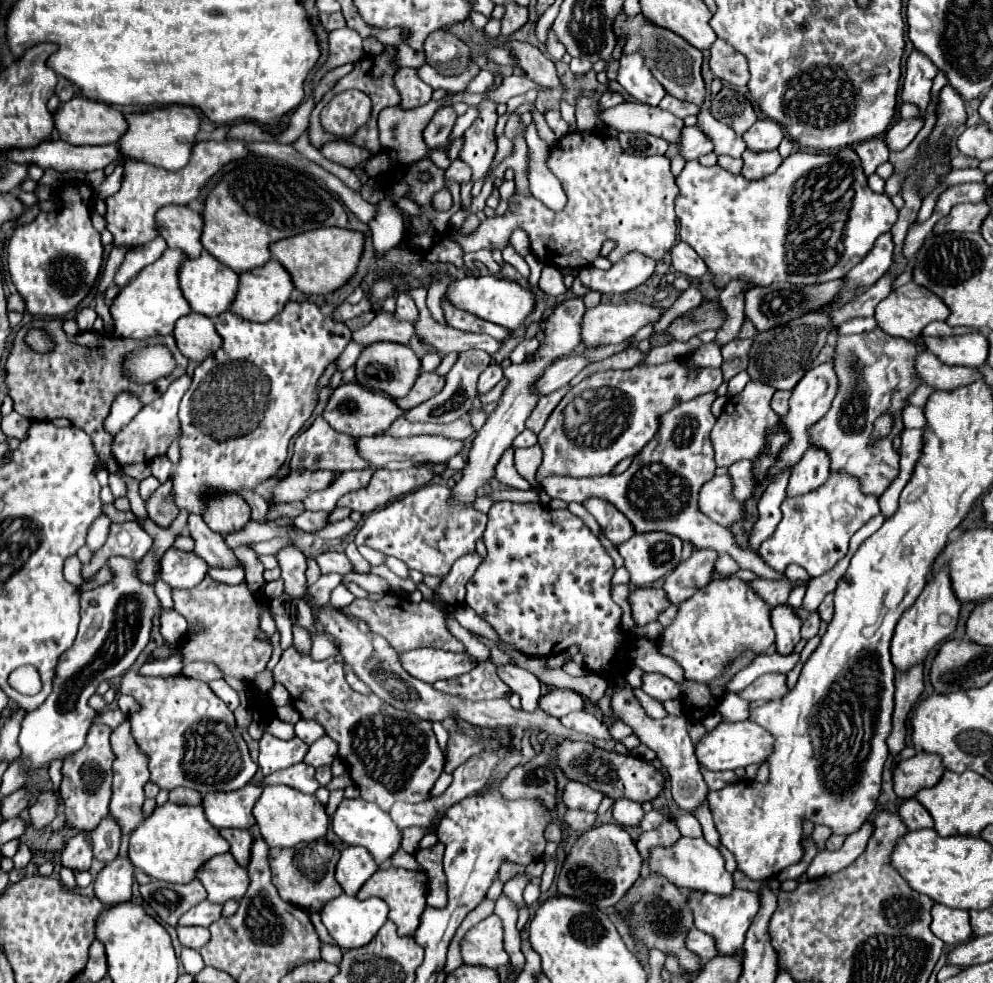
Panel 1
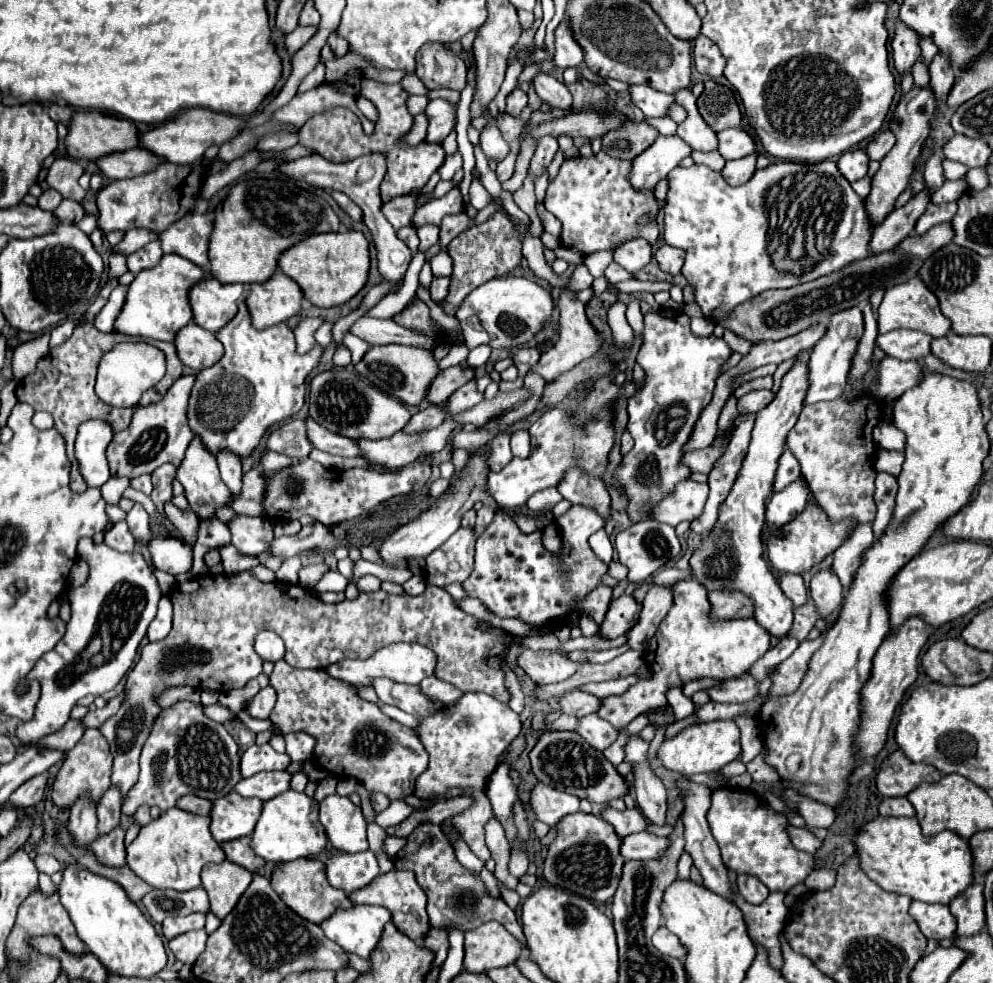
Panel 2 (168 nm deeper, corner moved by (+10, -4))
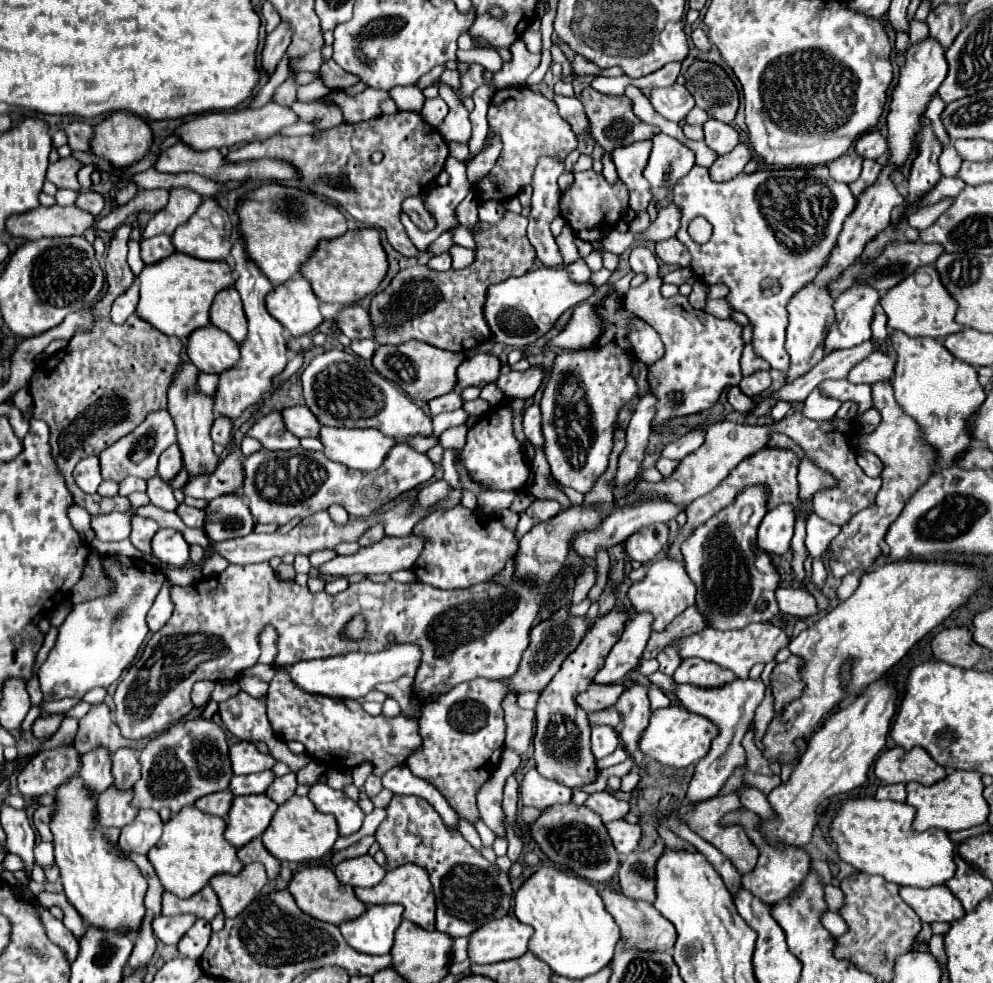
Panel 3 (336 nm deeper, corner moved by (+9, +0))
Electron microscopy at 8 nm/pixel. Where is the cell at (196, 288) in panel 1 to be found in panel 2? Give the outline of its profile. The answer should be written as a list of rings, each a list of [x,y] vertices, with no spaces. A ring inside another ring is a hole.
[[[214,277],[200,281],[200,285],[194,285],[190,293],[194,323],[212,333],[218,333],[236,315],[242,295],[242,285],[224,285]]]

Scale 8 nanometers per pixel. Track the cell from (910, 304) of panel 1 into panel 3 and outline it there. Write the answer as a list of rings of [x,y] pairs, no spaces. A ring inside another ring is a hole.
[[[933,265],[915,271],[907,279],[903,279],[899,285],[889,289],[881,297],[881,307],[887,313],[887,327],[895,331],[903,331],[909,337],[931,337],[931,339],[943,339],[951,333],[961,331],[963,327],[955,323],[957,303],[947,293],[947,289],[941,285],[939,275]]]

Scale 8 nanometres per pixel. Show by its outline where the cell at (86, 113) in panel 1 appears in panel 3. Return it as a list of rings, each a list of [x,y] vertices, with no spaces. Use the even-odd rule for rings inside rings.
[[[111,113],[91,137],[91,153],[107,159],[113,167],[129,167],[149,151],[153,133],[149,125],[131,113]]]

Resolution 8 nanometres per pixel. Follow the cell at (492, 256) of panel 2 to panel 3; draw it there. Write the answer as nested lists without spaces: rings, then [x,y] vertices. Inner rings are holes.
[[[505,211],[503,219],[499,223],[483,223],[479,221],[475,231],[475,261],[459,271],[449,269],[447,273],[443,273],[441,277],[427,277],[427,281],[409,281],[409,267],[399,271],[391,283],[383,289],[377,291],[377,295],[371,299],[369,305],[369,315],[375,323],[375,331],[377,337],[375,341],[379,345],[399,345],[411,339],[429,343],[437,349],[445,349],[445,351],[467,351],[473,349],[481,343],[485,343],[491,337],[489,327],[485,325],[483,319],[483,303],[485,303],[485,291],[489,285],[505,281],[507,277],[519,277],[523,273],[527,273],[535,261],[535,249],[527,239],[527,217],[513,213],[513,211]],[[497,227],[507,227],[507,237],[503,233],[499,233]]]

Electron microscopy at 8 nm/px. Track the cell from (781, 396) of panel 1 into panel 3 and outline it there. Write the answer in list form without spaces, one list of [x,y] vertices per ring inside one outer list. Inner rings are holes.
[[[759,371],[753,373],[751,377],[743,377],[743,381],[739,383],[739,389],[747,395],[747,397],[755,397],[761,395],[763,391],[767,391],[771,387],[771,375],[767,371]]]

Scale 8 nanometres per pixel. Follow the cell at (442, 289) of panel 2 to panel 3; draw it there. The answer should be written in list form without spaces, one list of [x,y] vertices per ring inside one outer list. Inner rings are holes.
[[[443,253],[443,255],[433,257],[433,259],[427,263],[427,267],[433,269],[433,271],[437,271],[437,273],[449,271],[449,269],[451,269],[451,257],[449,257],[449,253]]]

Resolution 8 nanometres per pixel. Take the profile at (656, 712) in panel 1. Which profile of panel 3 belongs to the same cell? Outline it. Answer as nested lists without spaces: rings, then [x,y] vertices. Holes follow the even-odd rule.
[[[529,691],[529,693],[521,693],[517,703],[523,707],[523,709],[535,709],[537,707],[537,699],[539,699],[539,693],[541,691]]]

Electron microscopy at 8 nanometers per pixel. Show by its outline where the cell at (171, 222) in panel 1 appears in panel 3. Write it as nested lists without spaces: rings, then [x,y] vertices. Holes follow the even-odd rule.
[[[205,199],[197,211],[187,219],[187,223],[179,225],[175,233],[171,235],[173,247],[181,253],[193,255],[197,259],[207,259],[207,261],[223,261],[227,259],[233,243],[237,241],[237,219],[233,219],[225,209],[217,205],[215,199]]]

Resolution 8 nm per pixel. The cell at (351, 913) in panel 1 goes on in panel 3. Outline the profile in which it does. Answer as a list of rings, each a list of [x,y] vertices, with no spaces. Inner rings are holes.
[[[369,905],[367,911],[357,919],[339,923],[339,929],[355,951],[367,955],[385,955],[391,951],[395,929],[401,923],[401,913],[401,905]]]

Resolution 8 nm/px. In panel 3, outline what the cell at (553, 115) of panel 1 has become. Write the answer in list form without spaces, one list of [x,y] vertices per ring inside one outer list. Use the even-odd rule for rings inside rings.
[[[541,157],[537,161],[537,169],[533,173],[533,199],[531,199],[531,215],[529,215],[529,229],[527,229],[527,237],[531,241],[531,245],[537,251],[537,259],[545,265],[545,267],[561,267],[563,265],[563,257],[559,253],[559,245],[555,243],[553,233],[549,231],[549,223],[559,215],[559,195],[561,189],[557,185],[559,175],[565,173],[565,163],[557,161],[555,157]]]

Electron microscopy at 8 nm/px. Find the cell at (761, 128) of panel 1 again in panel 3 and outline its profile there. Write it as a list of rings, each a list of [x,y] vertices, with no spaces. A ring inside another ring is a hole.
[[[709,119],[709,121],[703,125],[703,131],[705,131],[705,143],[707,143],[717,155],[731,153],[731,151],[739,145],[739,133],[737,133],[731,125],[727,125],[727,123]]]

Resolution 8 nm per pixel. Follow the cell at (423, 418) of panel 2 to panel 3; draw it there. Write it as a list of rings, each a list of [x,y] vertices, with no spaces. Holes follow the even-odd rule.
[[[407,443],[395,445],[389,451],[383,465],[373,473],[361,473],[361,471],[347,469],[345,465],[341,465],[337,461],[329,461],[325,457],[325,453],[321,453],[321,451],[307,451],[307,449],[301,449],[301,447],[291,449],[291,451],[261,451],[261,453],[255,453],[255,455],[245,459],[243,467],[245,467],[243,495],[247,497],[247,505],[251,509],[251,515],[255,517],[257,523],[277,523],[277,525],[285,525],[293,517],[309,517],[317,511],[329,509],[335,503],[345,507],[347,513],[353,515],[353,517],[367,517],[373,511],[377,511],[381,505],[389,503],[393,497],[397,497],[397,495],[401,495],[401,493],[405,493],[405,491],[409,491],[409,489],[413,489],[421,483],[427,483],[433,477],[433,471],[435,471],[429,457],[425,453],[415,451]]]

